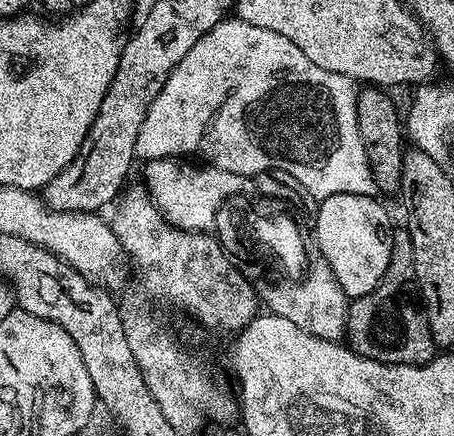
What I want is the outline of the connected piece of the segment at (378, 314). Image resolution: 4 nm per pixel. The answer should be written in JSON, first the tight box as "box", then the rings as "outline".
{"box":[346,229,438,366],"outline":[[[397,229],[393,233],[390,264],[374,292],[349,301],[346,342],[355,354],[382,364],[425,366],[437,357],[438,347],[434,344],[428,319],[418,301],[414,248],[407,229]]]}

